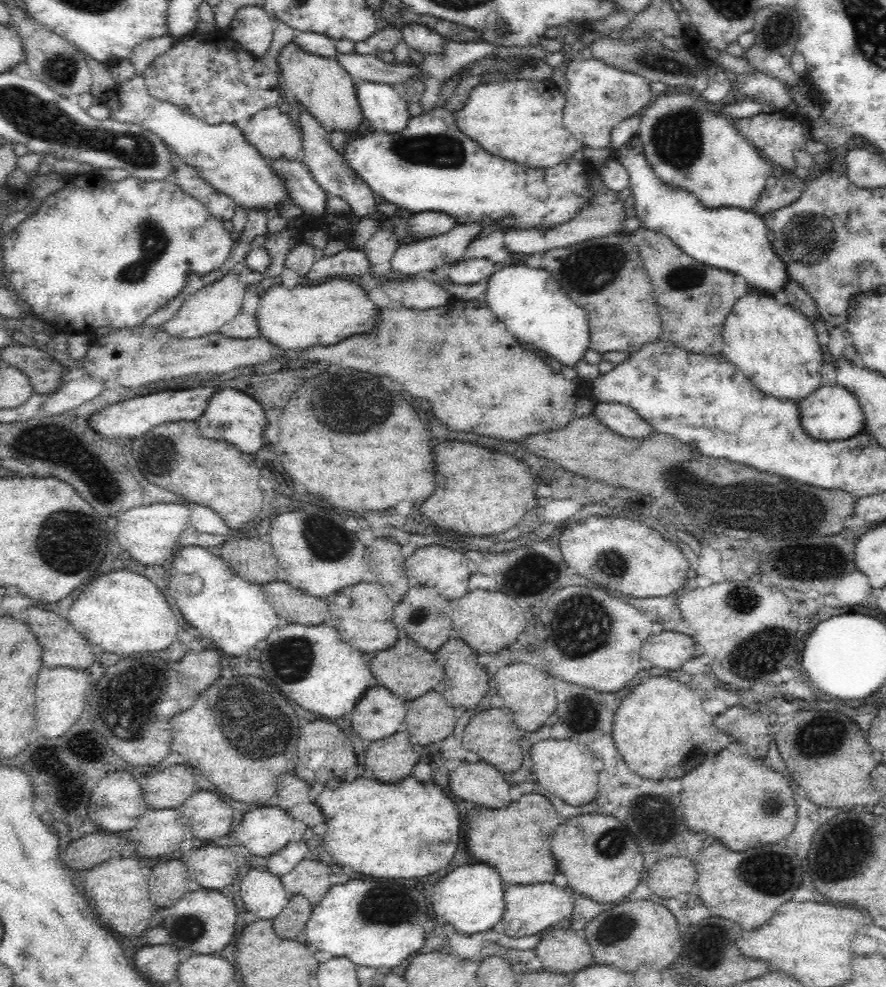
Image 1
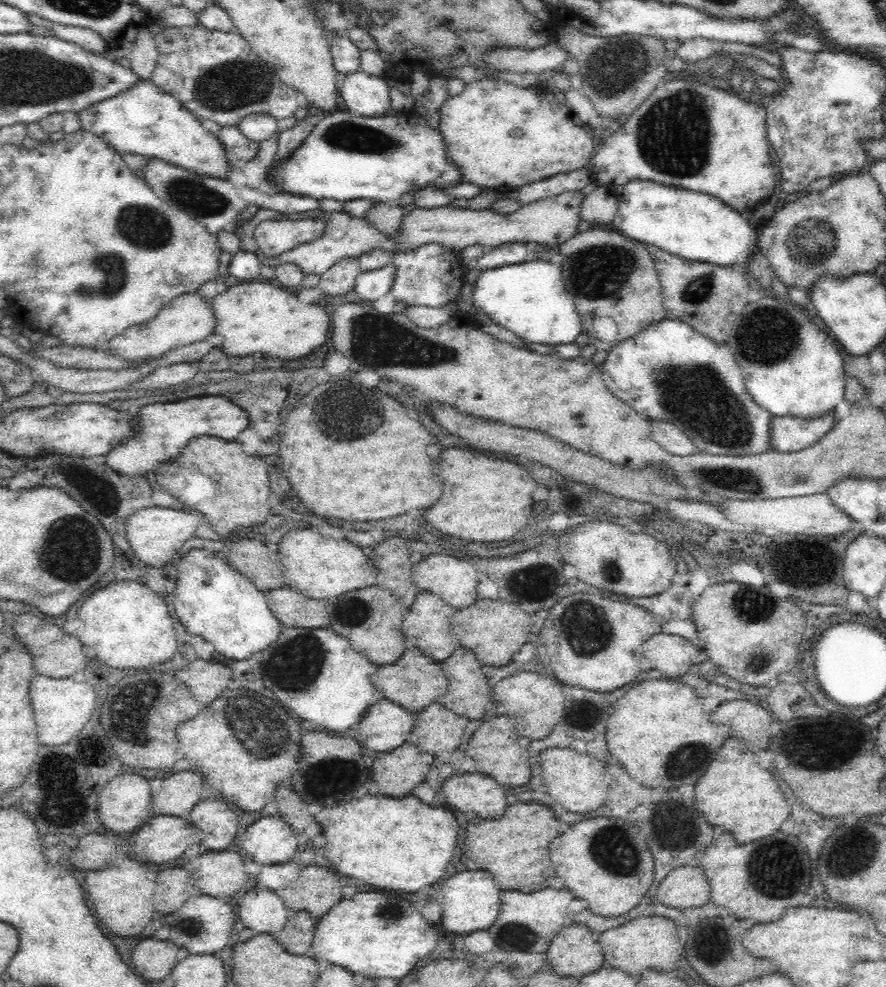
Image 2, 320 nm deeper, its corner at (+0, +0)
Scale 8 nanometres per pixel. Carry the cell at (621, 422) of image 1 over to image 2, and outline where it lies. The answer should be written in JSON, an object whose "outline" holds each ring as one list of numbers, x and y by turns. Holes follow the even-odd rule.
{"outline":[[651,421,651,437,670,454,693,457,698,452,696,445,684,431,664,421]]}

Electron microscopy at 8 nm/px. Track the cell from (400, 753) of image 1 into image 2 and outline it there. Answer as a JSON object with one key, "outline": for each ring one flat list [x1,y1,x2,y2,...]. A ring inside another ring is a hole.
{"outline":[[408,742,386,754,380,753,372,766,372,780,378,784,380,794,402,798,424,783,430,765,422,761,422,753]]}

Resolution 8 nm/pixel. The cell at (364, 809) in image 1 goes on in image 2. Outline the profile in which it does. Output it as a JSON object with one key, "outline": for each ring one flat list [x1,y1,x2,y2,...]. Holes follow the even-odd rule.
{"outline":[[412,793,402,798,388,798,380,794,364,796,362,800,350,800,338,806,324,807,314,817,323,828,322,834,326,839,324,854,332,868,336,868,340,874,360,878,378,890,418,892,420,888,434,884,438,878,444,876,458,840,458,823,454,820,454,815,443,807,424,804]]}

